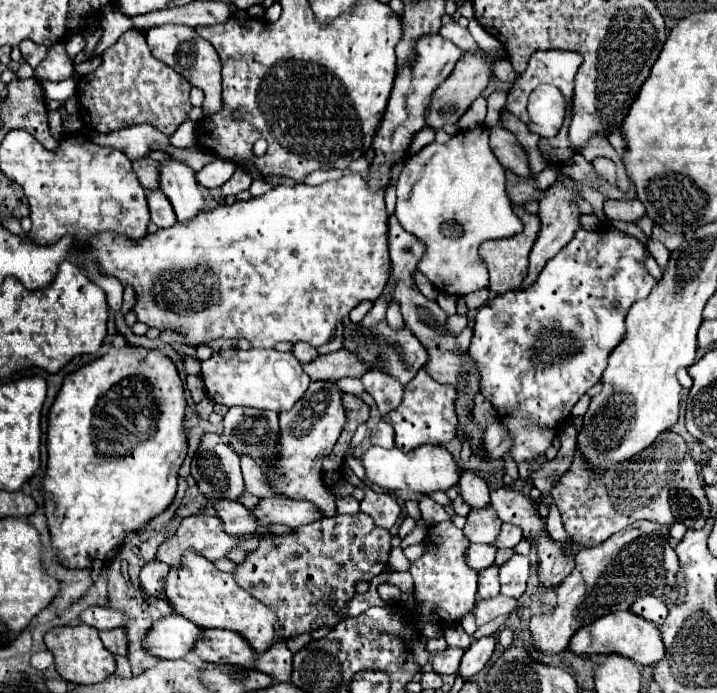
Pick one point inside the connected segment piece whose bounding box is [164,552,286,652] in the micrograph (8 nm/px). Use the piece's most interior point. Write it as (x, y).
(211, 598)

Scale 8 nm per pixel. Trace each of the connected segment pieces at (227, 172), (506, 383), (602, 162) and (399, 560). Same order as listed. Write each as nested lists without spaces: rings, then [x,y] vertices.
[[[216,160],[216,162],[210,162],[206,164],[198,174],[196,174],[196,180],[206,186],[206,188],[220,188],[236,170],[236,164],[234,162],[226,162],[226,160]]]
[[[616,228],[578,230],[572,242],[546,262],[532,286],[490,298],[478,310],[468,354],[474,358],[474,366],[478,366],[480,372],[480,392],[492,402],[512,440],[508,454],[516,464],[542,458],[562,424],[570,420],[572,408],[580,396],[600,382],[610,352],[626,332],[624,316],[628,308],[636,300],[646,298],[656,284],[656,278],[644,268],[644,254],[644,244]]]
[[[596,158],[592,164],[596,168],[596,174],[602,180],[606,180],[612,186],[616,186],[616,164],[612,160],[608,160],[608,158]]]
[[[394,548],[394,550],[392,550],[388,566],[390,566],[394,572],[406,572],[406,570],[408,570],[410,562],[408,562],[408,560],[406,560],[406,556],[402,554],[402,548]]]

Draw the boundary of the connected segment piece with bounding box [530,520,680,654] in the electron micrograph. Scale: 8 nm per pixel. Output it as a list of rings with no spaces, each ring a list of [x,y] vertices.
[[[650,520],[630,524],[596,548],[574,550],[572,558],[574,570],[558,586],[554,586],[558,596],[556,610],[532,616],[530,620],[534,646],[550,654],[564,650],[576,630],[608,612],[628,610],[638,598],[648,594],[666,598],[680,570],[676,552],[670,546],[670,528]]]

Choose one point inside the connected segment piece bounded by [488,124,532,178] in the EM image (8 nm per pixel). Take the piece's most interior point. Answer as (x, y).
(509, 153)

